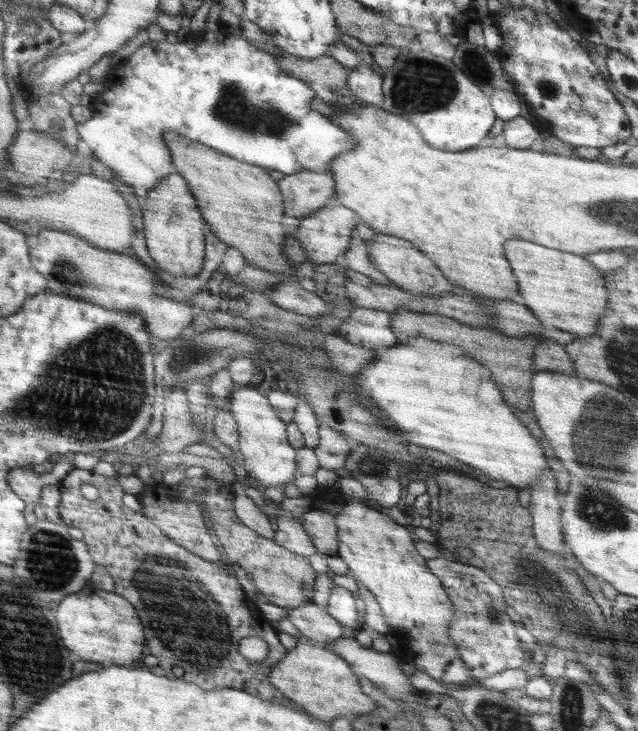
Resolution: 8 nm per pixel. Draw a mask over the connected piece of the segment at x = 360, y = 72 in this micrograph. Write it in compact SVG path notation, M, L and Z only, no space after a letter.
M369 64L350 69L346 83L358 100L379 106L384 100L383 76L376 74Z

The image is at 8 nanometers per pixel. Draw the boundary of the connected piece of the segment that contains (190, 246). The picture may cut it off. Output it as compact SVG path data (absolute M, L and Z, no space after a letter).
M176 172L169 174L142 196L142 206L146 248L158 268L170 269L174 278L196 276L205 258L207 224L187 182Z

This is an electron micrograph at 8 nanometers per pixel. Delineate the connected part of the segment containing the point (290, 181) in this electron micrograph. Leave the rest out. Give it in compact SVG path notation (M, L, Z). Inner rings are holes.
M329 170L300 171L286 175L278 180L277 185L283 196L285 215L298 219L314 214L319 208L324 207L329 198L335 196L335 182Z

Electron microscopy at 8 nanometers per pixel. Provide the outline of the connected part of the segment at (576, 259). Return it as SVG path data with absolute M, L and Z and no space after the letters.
M506 240L504 256L510 260L514 276L520 284L520 296L536 318L549 328L589 337L597 327L596 318L606 314L606 282L602 274L582 256L550 250L526 240Z

